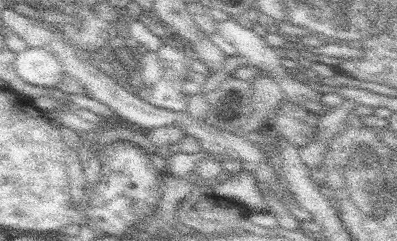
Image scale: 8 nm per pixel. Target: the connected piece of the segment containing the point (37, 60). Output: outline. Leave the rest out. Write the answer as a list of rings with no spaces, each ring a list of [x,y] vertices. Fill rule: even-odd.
[[[26,49],[18,53],[16,69],[26,83],[38,87],[54,87],[64,75],[62,63],[46,49]]]

